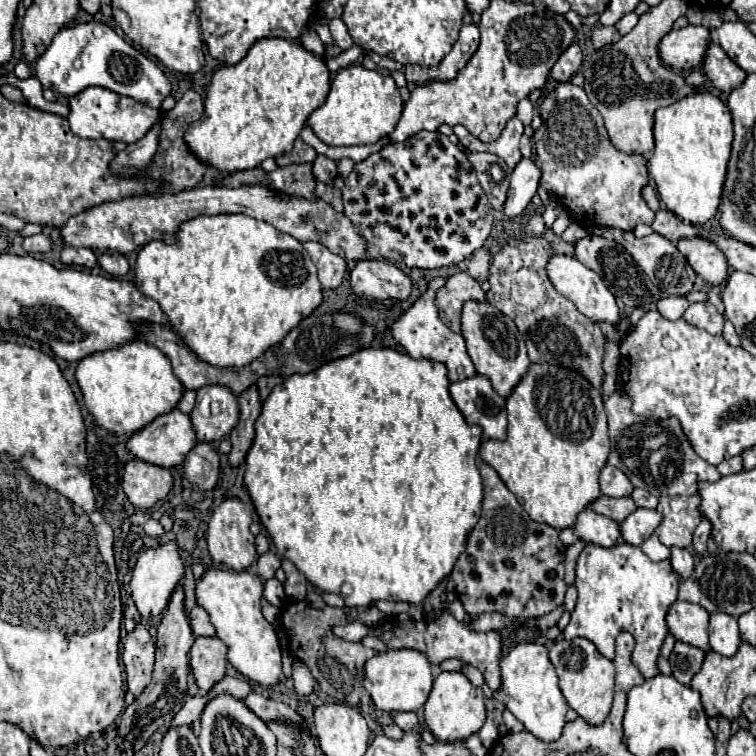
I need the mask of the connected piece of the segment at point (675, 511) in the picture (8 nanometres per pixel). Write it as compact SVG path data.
M668 495L660 497L656 509L662 513L664 519L656 527L656 533L666 547L686 549L692 545L692 533L696 525L702 521L698 505L700 505L700 495L690 495L686 499Z

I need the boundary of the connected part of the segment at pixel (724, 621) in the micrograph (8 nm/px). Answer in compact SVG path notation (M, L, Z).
M710 613L710 649L724 657L732 657L740 647L738 621L726 613Z

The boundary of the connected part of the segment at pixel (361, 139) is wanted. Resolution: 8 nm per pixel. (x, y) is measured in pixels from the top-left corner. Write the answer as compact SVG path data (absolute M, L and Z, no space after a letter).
M348 65L336 73L336 77L332 79L332 87L326 97L326 103L308 117L308 125L328 145L370 145L390 135L400 115L402 115L402 99L392 77L384 77L378 71L370 71L362 65Z

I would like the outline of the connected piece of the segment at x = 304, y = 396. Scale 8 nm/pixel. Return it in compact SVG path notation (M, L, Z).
M366 347L366 349L360 349L360 351L354 351L354 355L348 355L348 357L342 357L342 359L334 359L330 363L324 363L322 367L318 367L318 371L310 371L306 375L292 375L288 377L282 385L276 385L272 389L272 393L268 395L268 399L264 401L262 405L262 415L256 419L254 423L254 441L252 441L252 447L246 455L246 473L244 473L244 485L248 487L248 493L250 493L251 502L255 508L262 525L266 527L268 535L272 537L274 545L276 545L276 551L280 557L292 561L298 571L302 571L306 575L306 579L316 585L320 591L326 591L326 593L340 593L342 591L342 585L350 585L350 593L344 597L346 605L348 607L368 607L370 603L374 601L380 601L380 599L390 599L390 601L406 601L406 603L422 603L424 597L452 571L458 555L464 551L466 547L466 539L470 535L470 531L474 529L474 525L478 523L480 519L480 511L482 511L482 479L480 479L480 473L478 473L478 467L476 467L476 455L478 455L478 449L480 449L480 437L482 437L482 427L478 425L468 425L466 419L462 417L462 413L458 411L456 403L452 401L450 393L448 393L448 375L446 375L446 365L444 363L438 363L438 361L432 361L432 359L412 359L410 355L406 353L400 353L392 347Z

